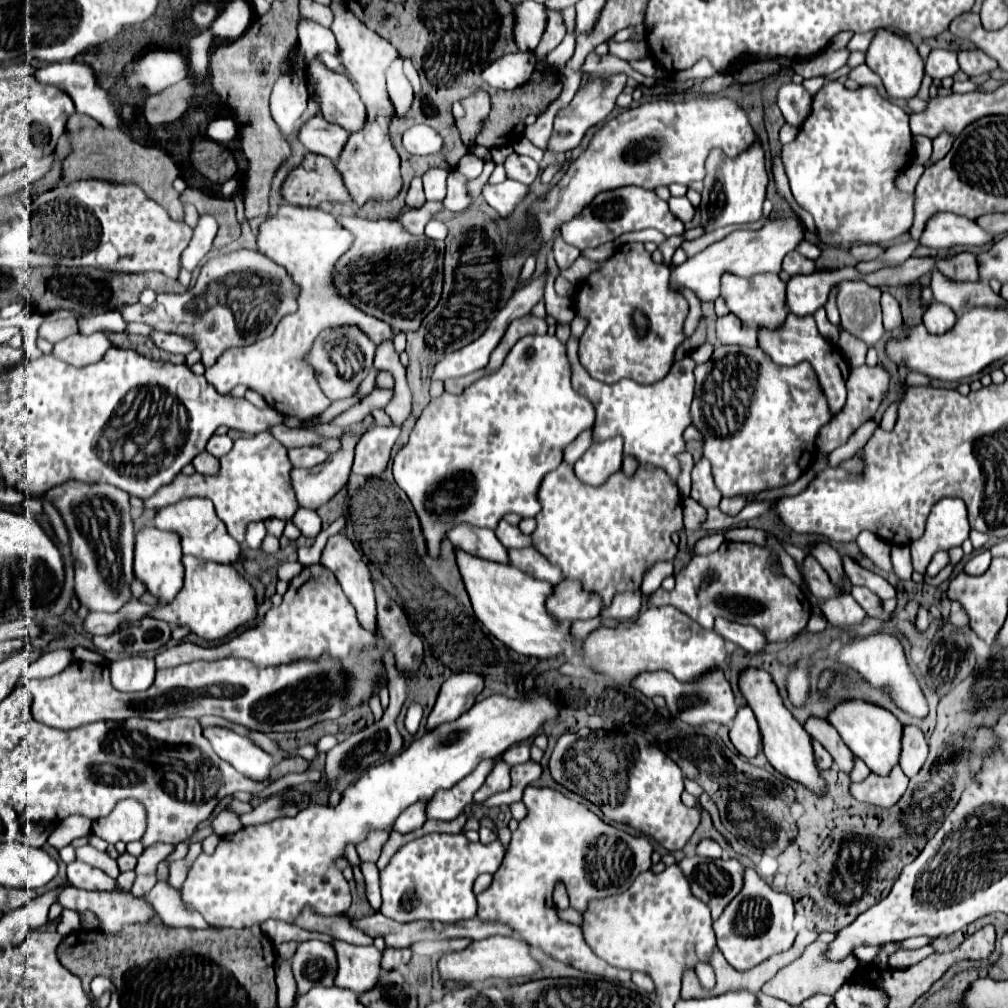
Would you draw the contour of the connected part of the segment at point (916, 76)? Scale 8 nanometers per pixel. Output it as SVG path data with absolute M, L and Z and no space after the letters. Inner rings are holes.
M880 29L876 33L876 37L872 39L868 51L866 51L866 65L876 73L880 75L882 83L884 83L884 89L888 93L890 99L914 99L920 91L920 83L922 83L922 77L924 77L924 61L920 59L916 47L912 41L904 39L904 37L898 37L886 29Z

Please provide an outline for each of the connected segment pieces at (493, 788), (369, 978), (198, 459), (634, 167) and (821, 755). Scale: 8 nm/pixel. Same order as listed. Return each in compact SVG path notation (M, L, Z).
M498 761L494 765L494 769L490 771L488 779L484 781L484 785L476 791L474 801L476 803L482 803L490 795L496 795L496 793L508 791L508 789L510 789L510 765L506 761Z
M336 941L334 949L338 955L336 987L350 989L358 995L372 991L372 987L376 987L380 981L382 951L378 951L374 945L358 947L344 941Z
M202 451L200 455L196 455L194 461L192 461L192 465L196 467L198 473L204 473L204 475L216 475L218 473L218 459L212 457L206 451Z
M692 95L688 101L650 101L610 119L590 141L588 149L568 167L566 175L532 209L542 241L550 241L558 225L572 219L598 193L638 185L656 189L662 185L704 181L704 163L712 149L736 157L756 141L756 133L742 105L726 97Z
M814 741L812 743L814 745L814 757L816 757L816 763L818 763L818 767L822 769L822 771L826 771L826 769L830 769L832 767L832 757L830 757L830 753L818 743L818 741Z

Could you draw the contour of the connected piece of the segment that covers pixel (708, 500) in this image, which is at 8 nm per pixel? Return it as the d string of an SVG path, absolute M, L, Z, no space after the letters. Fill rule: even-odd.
M704 457L696 461L692 467L692 495L690 497L698 501L702 507L716 507L722 499L712 479L712 465Z

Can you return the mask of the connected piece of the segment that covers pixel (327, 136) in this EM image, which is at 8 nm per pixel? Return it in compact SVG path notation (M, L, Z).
M312 117L302 125L298 139L310 153L324 155L336 163L344 143L348 141L348 133L340 125L328 123L324 117Z

